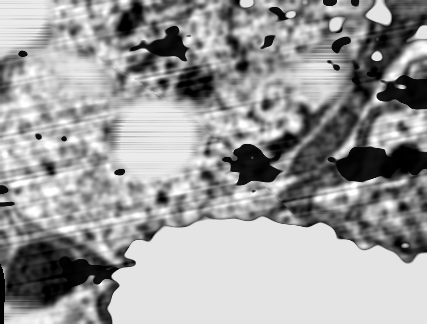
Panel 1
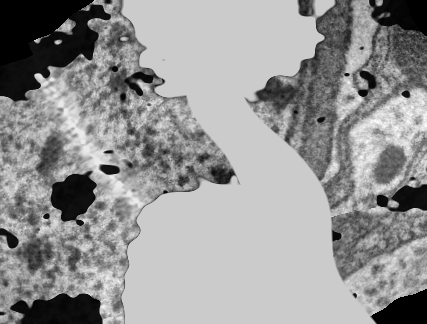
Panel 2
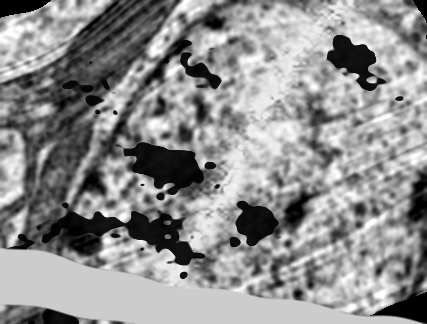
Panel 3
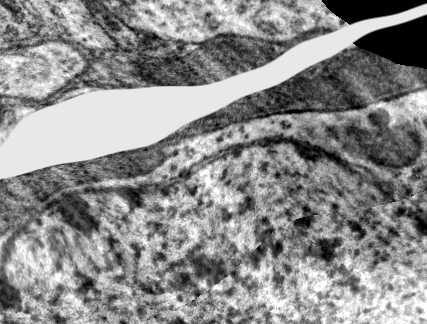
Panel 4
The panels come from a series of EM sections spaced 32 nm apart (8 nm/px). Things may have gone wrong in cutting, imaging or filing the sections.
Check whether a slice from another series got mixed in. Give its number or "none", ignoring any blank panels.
none

